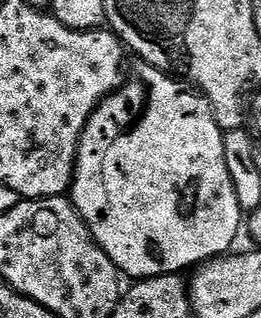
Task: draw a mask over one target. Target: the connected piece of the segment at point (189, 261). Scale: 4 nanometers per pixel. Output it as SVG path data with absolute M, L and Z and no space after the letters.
M137 63L137 66L132 66L131 72L128 74L127 80L124 85L121 86L117 92L113 93L109 97L105 98L101 102L101 105L93 114L91 119L87 123L87 127L83 131L81 136L81 142L77 148L77 164L73 166L73 184L71 186L71 200L73 206L79 211L79 215L87 223L87 227L91 231L91 235L99 243L99 247L103 247L103 251L107 251L107 255L117 264L117 268L121 270L122 274L129 279L144 279L147 277L158 277L159 275L167 275L168 273L179 273L184 274L185 269L192 270L194 267L200 267L205 264L206 261L211 261L215 257L228 254L230 250L234 248L233 244L237 241L237 232L242 232L243 229L243 211L239 207L239 199L235 195L235 183L231 179L231 171L227 171L227 159L223 155L223 143L225 142L225 133L218 127L217 120L213 117L213 108L209 106L208 101L205 100L204 96L200 92L194 91L192 88L183 87L182 82L178 78L164 73L163 70L157 69L153 65L146 65L144 63Z

